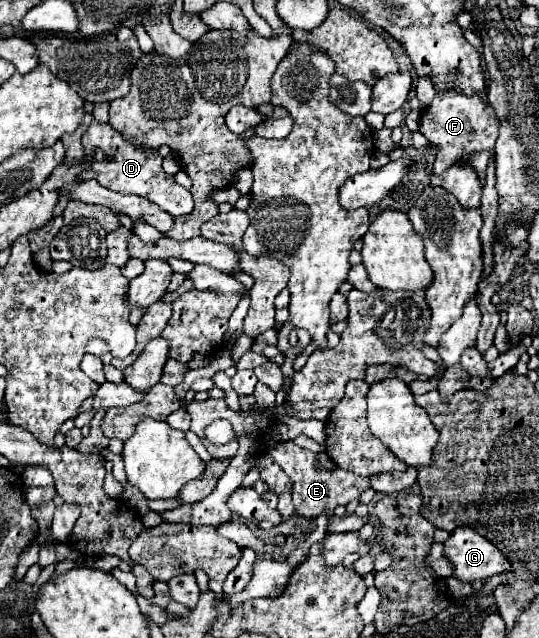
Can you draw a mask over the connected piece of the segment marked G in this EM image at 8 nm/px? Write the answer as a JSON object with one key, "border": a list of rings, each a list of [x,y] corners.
{"border":[[[458,527],[444,543],[444,555],[454,565],[454,577],[460,581],[488,579],[512,569],[510,561],[486,537],[470,527]]]}

